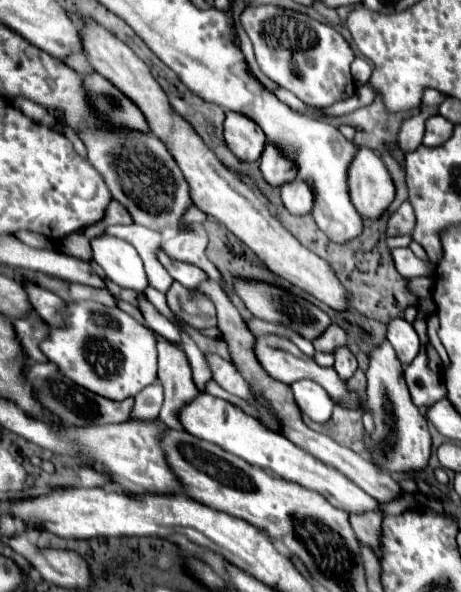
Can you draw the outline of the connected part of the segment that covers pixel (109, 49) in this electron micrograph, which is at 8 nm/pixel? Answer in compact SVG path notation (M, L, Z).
M88 22L88 26L82 26L82 30L80 30L80 38L82 38L82 48L84 48L84 54L90 62L90 66L96 72L100 72L104 78L108 78L128 98L134 100L134 104L146 114L150 130L168 146L170 154L178 162L178 166L190 186L192 204L196 208L200 208L204 214L208 214L208 216L216 218L220 224L224 224L234 236L238 236L260 258L260 262L264 266L268 266L268 270L286 278L294 286L306 290L308 294L312 294L314 298L318 298L320 302L330 306L332 310L338 310L338 312L348 310L350 294L340 284L334 270L328 266L328 262L324 262L324 258L320 258L318 254L314 254L312 250L302 246L272 216L266 200L260 198L250 186L246 186L236 174L232 174L214 156L214 152L204 146L202 138L198 138L198 134L192 130L192 126L172 110L168 96L164 94L160 84L152 78L148 66L120 38L116 38L112 32L104 30L104 26L92 26L92 22Z

